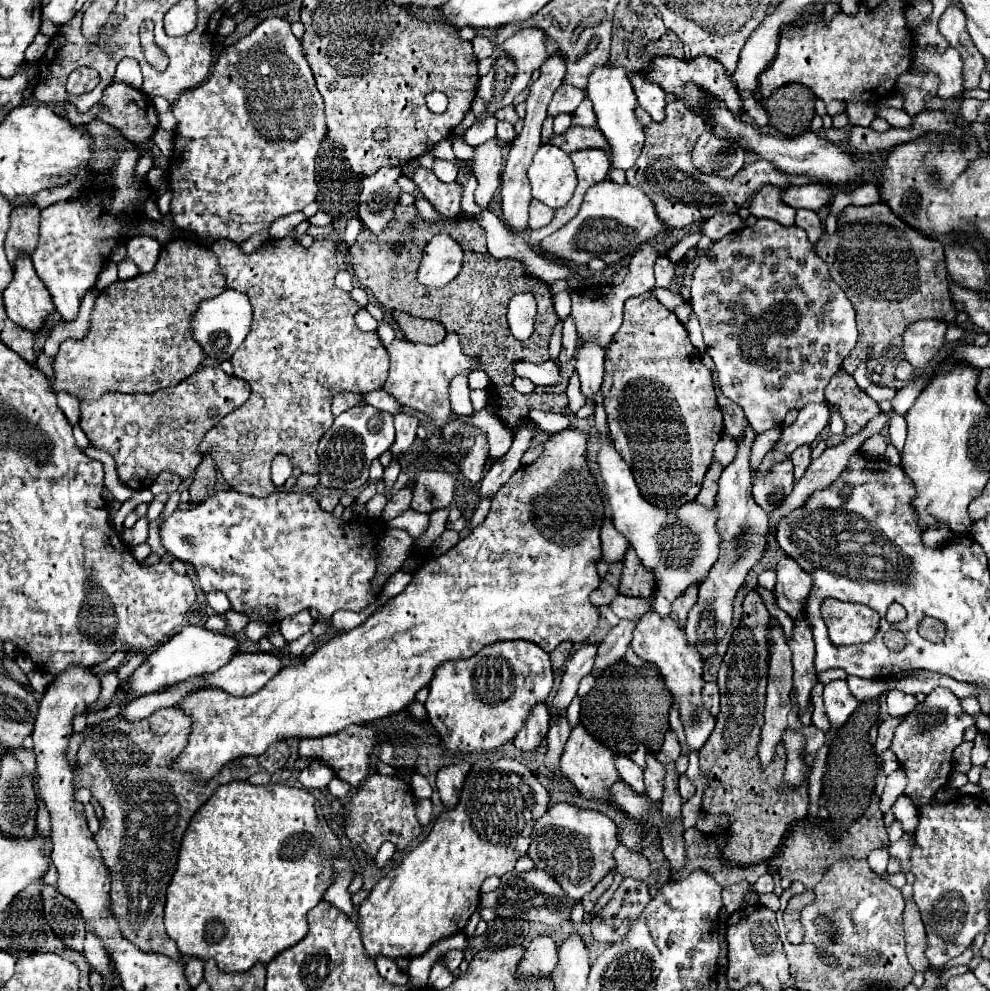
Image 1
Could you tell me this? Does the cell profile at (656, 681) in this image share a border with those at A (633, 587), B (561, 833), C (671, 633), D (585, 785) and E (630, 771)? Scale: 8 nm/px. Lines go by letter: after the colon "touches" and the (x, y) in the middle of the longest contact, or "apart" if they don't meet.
A: apart
B: apart
C: touches (663, 679)
D: touches (595, 737)
E: touches (620, 752)

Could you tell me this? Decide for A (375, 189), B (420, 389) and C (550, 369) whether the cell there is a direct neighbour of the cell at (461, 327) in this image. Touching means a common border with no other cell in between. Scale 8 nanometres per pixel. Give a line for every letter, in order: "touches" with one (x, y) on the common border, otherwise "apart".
A: touches (385, 226)
B: touches (463, 351)
C: touches (526, 362)

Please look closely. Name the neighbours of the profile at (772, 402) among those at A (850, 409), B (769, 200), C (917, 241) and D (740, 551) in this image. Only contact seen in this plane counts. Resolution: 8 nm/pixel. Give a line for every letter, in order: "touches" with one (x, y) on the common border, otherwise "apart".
A: touches (829, 382)
B: touches (776, 221)
C: touches (845, 295)
D: touches (753, 429)

